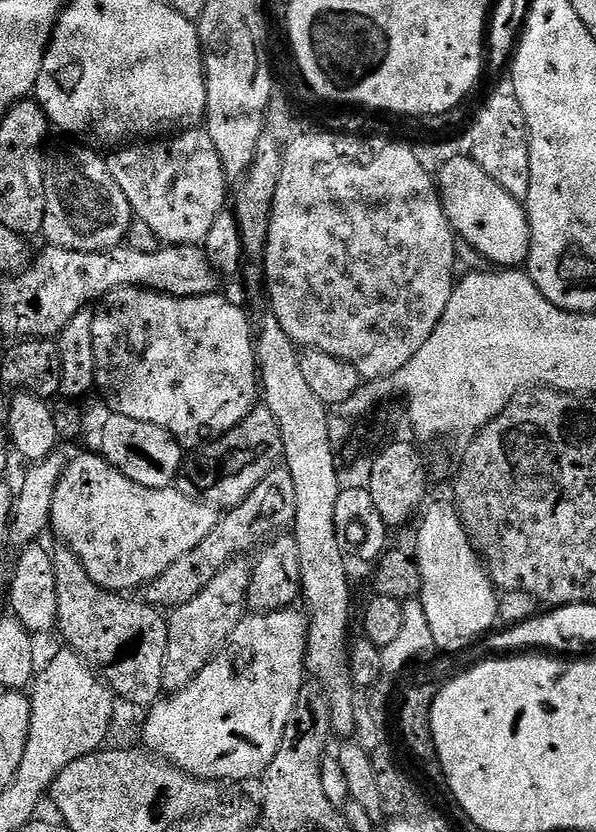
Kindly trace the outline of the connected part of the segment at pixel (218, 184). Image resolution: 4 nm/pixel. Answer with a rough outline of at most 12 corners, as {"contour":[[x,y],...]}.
{"contour":[[206,130],[107,157],[161,245],[199,245],[225,211]]}

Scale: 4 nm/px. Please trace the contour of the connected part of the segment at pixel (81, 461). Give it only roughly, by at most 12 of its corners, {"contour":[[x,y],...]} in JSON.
{"contour":[[73,459],[50,532],[108,592],[186,558],[217,513]]}

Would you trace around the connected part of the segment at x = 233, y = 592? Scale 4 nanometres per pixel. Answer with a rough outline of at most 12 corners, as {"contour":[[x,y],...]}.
{"contour":[[237,558],[166,620],[161,689],[180,692],[246,615]]}

